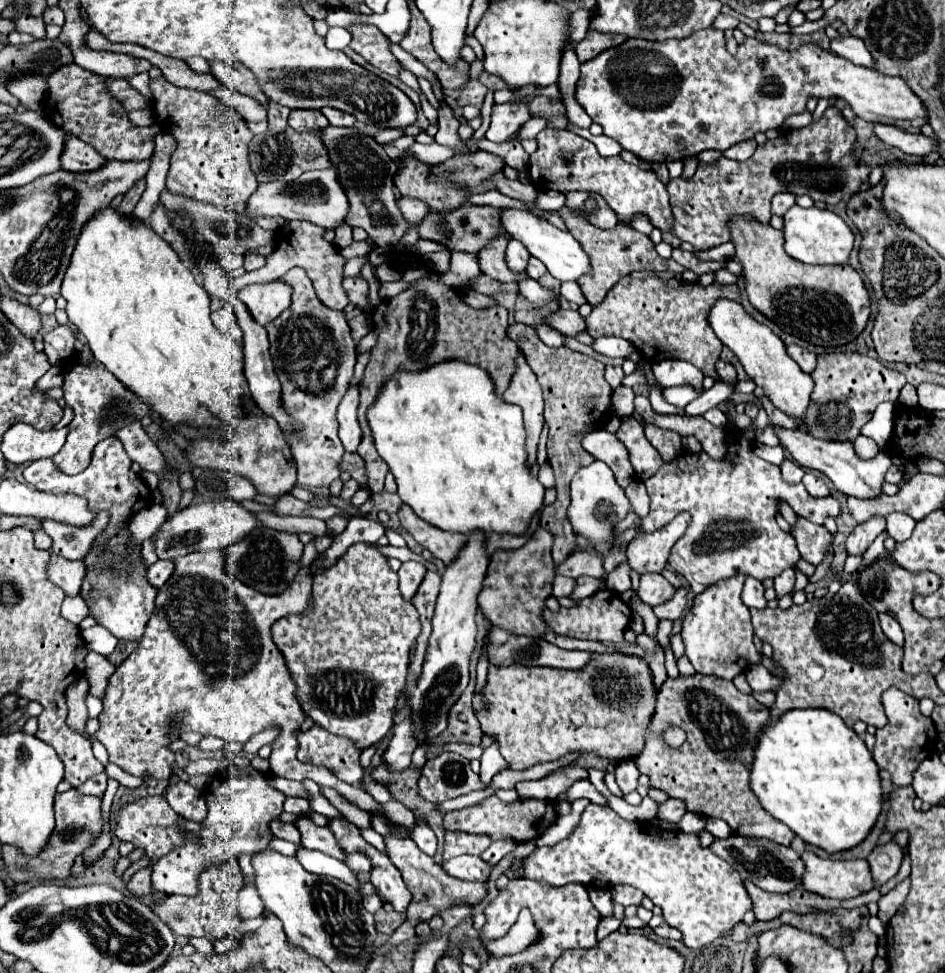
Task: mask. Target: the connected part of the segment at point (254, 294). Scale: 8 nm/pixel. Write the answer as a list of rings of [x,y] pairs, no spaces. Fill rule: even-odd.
[[[283,280],[267,284],[249,284],[241,288],[241,302],[249,308],[251,316],[265,326],[275,320],[287,306],[291,306],[291,286]]]

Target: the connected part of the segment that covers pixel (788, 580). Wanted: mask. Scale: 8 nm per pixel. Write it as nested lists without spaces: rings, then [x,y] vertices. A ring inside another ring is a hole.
[[[793,568],[783,570],[783,572],[775,578],[775,592],[777,592],[777,596],[781,598],[781,596],[789,594],[789,592],[793,590],[793,584],[795,584],[795,570],[793,570]]]

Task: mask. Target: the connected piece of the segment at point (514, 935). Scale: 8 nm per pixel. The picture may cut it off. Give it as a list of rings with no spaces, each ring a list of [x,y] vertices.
[[[523,910],[517,918],[517,922],[513,924],[513,928],[499,940],[493,940],[487,944],[487,952],[491,952],[493,956],[505,956],[505,954],[517,954],[521,950],[525,950],[529,944],[533,944],[539,938],[539,932],[533,924],[531,912]]]

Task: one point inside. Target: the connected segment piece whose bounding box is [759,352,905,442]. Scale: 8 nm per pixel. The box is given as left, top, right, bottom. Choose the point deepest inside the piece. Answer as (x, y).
(849, 386)

